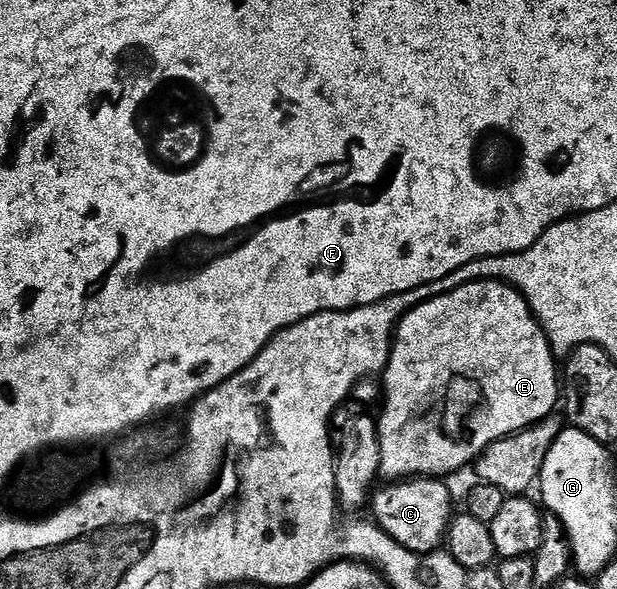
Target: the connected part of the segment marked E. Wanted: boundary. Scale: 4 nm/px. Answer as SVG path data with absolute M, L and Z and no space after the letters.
M524 306L524 312L518 312L512 308L512 312L508 314L496 314L496 322L488 320L488 326L492 326L492 330L486 330L482 334L482 352L476 350L476 344L472 344L474 348L470 348L470 344L464 344L464 332L462 332L462 322L454 320L452 322L444 322L444 324L434 324L434 320L430 322L408 322L405 315L396 325L396 335L392 340L390 350L390 361L386 363L384 369L384 377L386 376L386 405L382 408L382 417L378 416L377 432L379 442L379 462L381 464L381 475L390 476L386 478L446 478L449 472L458 472L465 464L473 465L475 461L481 457L486 451L489 444L495 444L498 440L503 440L505 436L512 436L515 432L522 432L526 428L531 428L534 424L538 424L544 417L551 415L555 411L554 403L560 400L560 372L554 369L556 357L551 352L550 343L546 340L546 336L542 331L541 325L536 321L535 316L530 311L530 306Z

